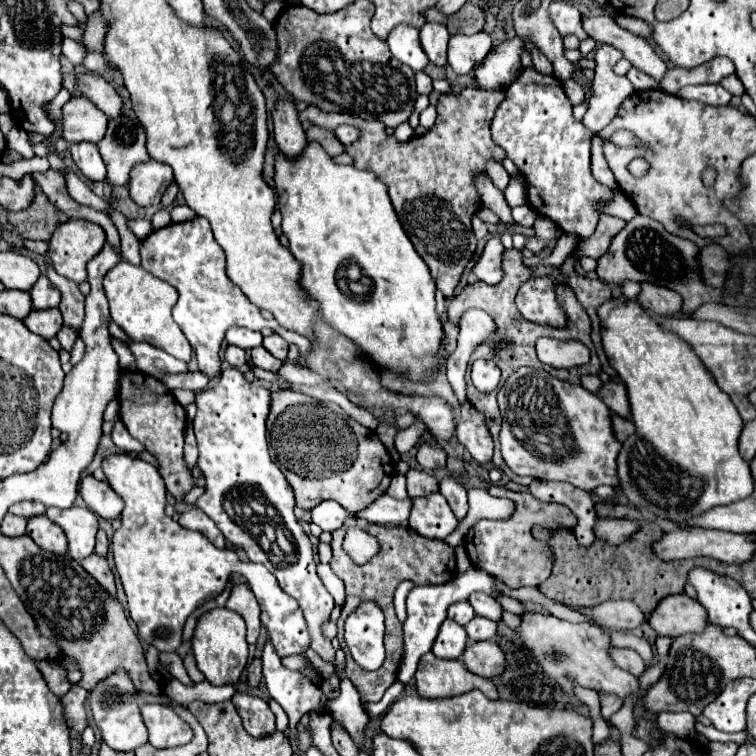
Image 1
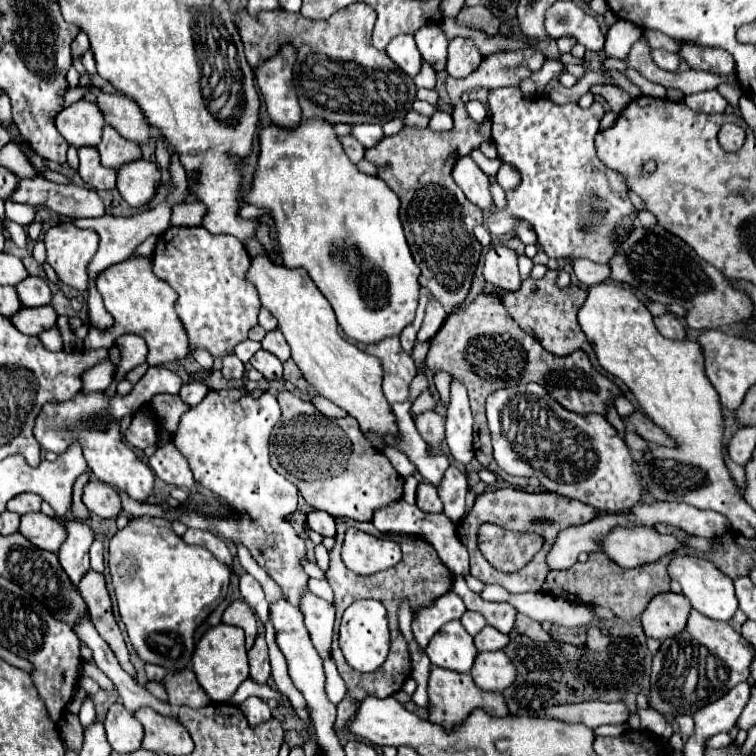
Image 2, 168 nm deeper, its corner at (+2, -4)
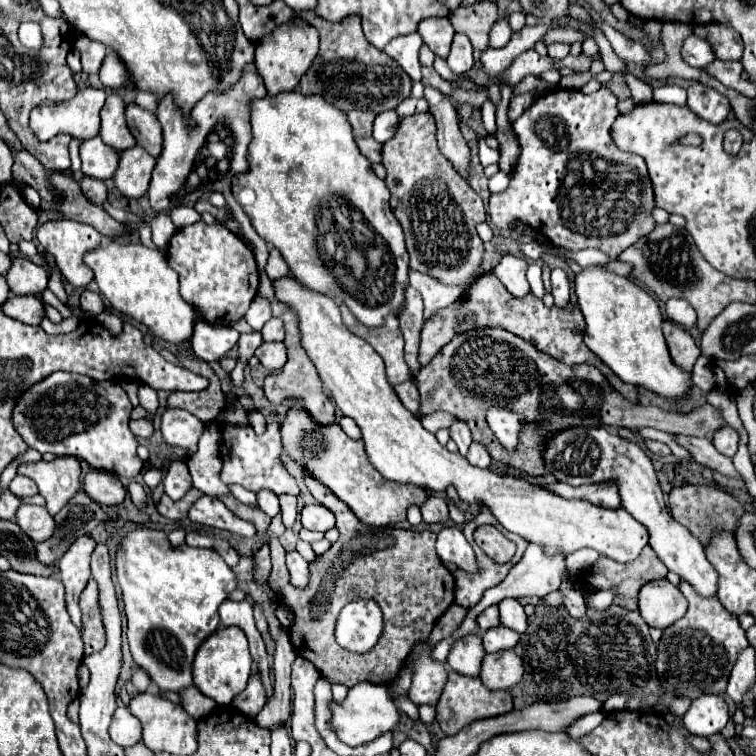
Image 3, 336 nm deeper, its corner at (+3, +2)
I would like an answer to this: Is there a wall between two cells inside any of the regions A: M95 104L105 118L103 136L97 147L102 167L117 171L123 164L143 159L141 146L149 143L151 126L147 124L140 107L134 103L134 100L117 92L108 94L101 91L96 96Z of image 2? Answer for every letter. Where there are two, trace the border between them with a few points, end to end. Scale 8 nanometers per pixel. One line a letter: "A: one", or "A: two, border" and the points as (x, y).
A: two, border (105, 125), (113, 127), (127, 139), (132, 139), (141, 145)

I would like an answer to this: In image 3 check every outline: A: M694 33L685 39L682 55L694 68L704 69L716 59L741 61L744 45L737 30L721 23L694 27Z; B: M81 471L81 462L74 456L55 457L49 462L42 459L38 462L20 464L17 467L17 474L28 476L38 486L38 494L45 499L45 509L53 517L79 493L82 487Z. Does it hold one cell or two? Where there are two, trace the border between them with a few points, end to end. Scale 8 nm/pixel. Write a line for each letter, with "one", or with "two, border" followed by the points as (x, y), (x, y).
A: two, border (693, 33), (699, 34), (711, 44), (716, 58)
B: one

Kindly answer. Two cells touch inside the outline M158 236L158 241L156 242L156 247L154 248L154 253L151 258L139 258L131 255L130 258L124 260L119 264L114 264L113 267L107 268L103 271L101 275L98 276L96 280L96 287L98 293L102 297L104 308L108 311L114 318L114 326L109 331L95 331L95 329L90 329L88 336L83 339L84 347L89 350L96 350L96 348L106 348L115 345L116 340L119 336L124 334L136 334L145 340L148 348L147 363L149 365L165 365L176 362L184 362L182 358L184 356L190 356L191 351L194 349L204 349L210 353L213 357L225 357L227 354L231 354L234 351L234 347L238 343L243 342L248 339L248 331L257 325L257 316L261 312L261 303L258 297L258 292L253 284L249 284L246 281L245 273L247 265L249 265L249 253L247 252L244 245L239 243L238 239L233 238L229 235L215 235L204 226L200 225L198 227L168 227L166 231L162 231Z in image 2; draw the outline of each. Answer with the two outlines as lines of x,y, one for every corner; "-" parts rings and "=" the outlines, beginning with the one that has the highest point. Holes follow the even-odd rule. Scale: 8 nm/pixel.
204,226
168,227
158,236
154,253
151,255
151,267
159,280
169,284
178,298
174,310
179,323
187,334
187,345
191,351
204,349
213,357
225,357
234,351
238,343
248,339
248,331
257,325
257,316
261,312
258,292
253,284
246,281
245,273
249,265
249,253
238,239
229,235
215,235
=
130,258
113,267
107,268
96,280
98,293
102,297
104,308
114,318
114,326
109,331
90,329
83,339
84,347
89,350
106,348
115,345
119,336
136,334
145,340
148,348
147,363
149,365
165,365
184,362
184,356
190,356
191,349
187,345
187,334
175,315
174,306
178,298
177,292
164,280
154,275
150,258

